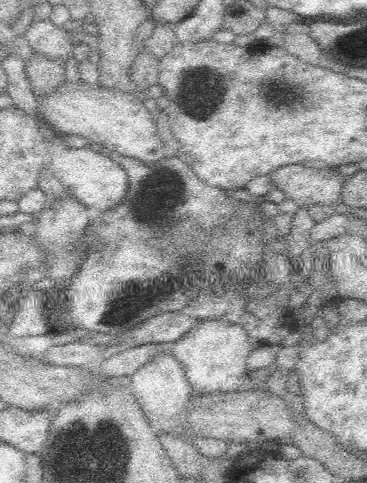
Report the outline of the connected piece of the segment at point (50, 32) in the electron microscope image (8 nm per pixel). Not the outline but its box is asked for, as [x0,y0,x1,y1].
[25,18,76,63]

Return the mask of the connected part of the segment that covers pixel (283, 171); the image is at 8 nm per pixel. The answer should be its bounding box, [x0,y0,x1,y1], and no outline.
[268,164,345,209]

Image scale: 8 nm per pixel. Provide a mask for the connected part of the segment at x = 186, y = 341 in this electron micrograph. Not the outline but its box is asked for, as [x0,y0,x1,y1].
[170,319,252,394]

